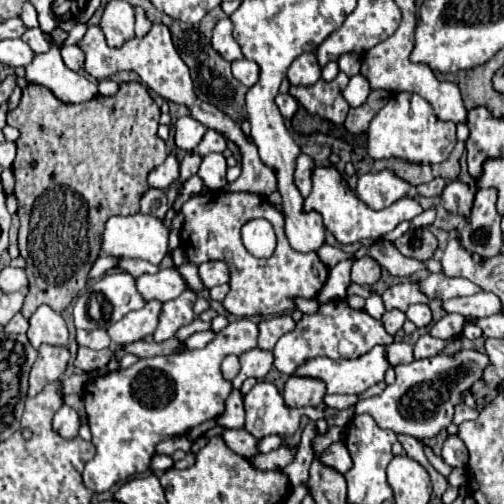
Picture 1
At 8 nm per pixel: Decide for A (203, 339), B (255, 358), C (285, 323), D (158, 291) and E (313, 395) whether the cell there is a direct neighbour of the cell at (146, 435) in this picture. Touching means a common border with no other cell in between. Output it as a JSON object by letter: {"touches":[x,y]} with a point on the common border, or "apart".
{"A":{"touches":[200,347]},"B":{"touches":[247,351]},"C":{"touches":[257,335]},"D":"apart","E":"apart"}

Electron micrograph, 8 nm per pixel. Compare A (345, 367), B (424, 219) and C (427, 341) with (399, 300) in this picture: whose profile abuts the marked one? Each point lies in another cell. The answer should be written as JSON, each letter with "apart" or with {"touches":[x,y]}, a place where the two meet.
{"A":"apart","B":"apart","C":"apart"}

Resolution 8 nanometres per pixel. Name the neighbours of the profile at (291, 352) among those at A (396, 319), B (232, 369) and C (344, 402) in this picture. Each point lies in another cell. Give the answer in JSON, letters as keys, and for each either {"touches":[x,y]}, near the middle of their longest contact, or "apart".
{"A":{"touches":[386,330]},"B":"apart","C":"apart"}

